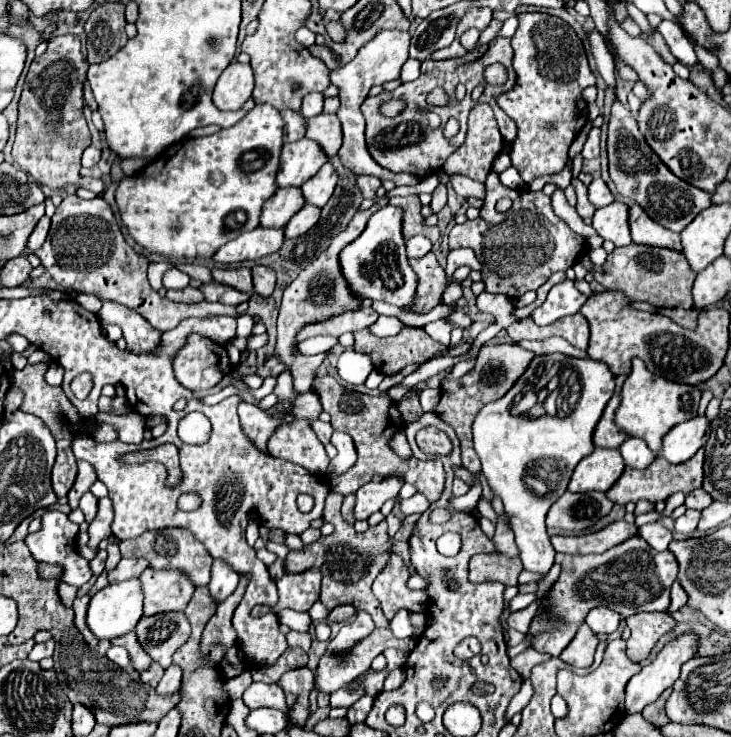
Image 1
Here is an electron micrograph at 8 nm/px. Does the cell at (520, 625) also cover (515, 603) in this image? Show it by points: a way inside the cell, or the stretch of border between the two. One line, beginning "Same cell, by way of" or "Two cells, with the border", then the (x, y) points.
Two cells, with the border (512, 614), (516, 613), (516, 611), (522, 611), (522, 609), (526, 609), (528, 605), (531, 605), (532, 603), (534, 603), (534, 601), (537, 601)

